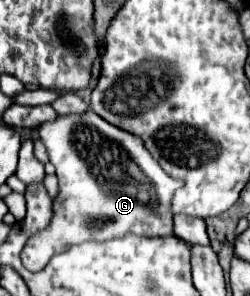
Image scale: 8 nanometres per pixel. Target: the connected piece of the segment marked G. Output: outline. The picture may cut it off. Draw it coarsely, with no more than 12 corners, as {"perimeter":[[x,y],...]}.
{"perimeter":[[88,109],[40,125],[60,193],[22,249],[174,233],[182,181]]}

